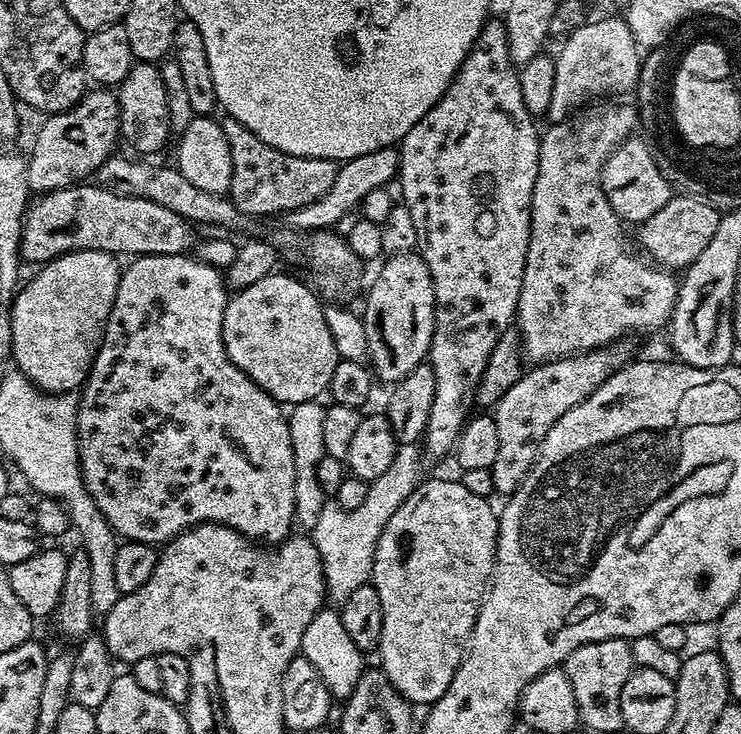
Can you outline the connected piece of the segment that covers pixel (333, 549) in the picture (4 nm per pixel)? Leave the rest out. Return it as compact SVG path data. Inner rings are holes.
M416 444L403 445L397 451L394 462L390 462L386 474L382 474L382 478L369 483L366 502L362 502L362 506L354 506L354 510L346 510L341 504L335 502L326 502L322 506L322 514L316 525L310 529L310 535L323 560L326 592L329 597L349 596L354 594L354 590L358 590L360 586L371 581L376 547L382 538L382 532L386 530L386 524L390 522L390 518L394 518L398 506L402 506L402 502L406 502L406 498L410 498L410 494L414 494L416 487L425 479L426 473L424 473L424 464L420 461L420 456L422 457L422 452Z

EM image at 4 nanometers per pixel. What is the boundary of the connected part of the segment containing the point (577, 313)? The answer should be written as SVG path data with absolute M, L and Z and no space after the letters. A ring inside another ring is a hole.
M592 102L583 108L576 109L572 115L565 120L557 120L549 123L548 129L543 129L540 137L540 153L538 154L538 178L534 178L534 194L532 195L532 217L530 218L530 242L526 254L526 270L522 278L522 290L518 298L518 306L514 317L515 323L520 323L518 335L525 357L532 359L533 365L550 364L554 360L561 360L567 356L576 356L580 352L589 352L595 348L606 348L610 344L623 341L624 336L631 332L656 332L659 328L667 329L672 319L672 311L676 308L676 293L678 291L678 280L669 269L661 268L647 255L639 251L628 252L628 240L624 237L625 225L619 214L610 206L606 194L602 188L602 170L610 158L610 154L624 140L633 135L638 121L638 112L631 103L616 104L620 102Z

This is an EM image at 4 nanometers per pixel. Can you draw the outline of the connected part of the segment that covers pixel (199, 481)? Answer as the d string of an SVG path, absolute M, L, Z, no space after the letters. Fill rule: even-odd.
M192 254L137 256L131 262L133 264L129 268L127 265L120 273L120 285L116 291L114 306L108 315L108 323L104 325L104 339L100 341L96 361L93 362L78 396L77 448L80 450L81 472L84 475L86 490L92 495L116 536L124 540L163 546L175 536L182 535L188 528L195 528L197 524L225 524L253 541L267 542L272 546L287 540L296 519L296 470L288 416L271 394L260 389L242 369L234 366L234 362L228 357L224 345L224 311L230 299L230 289L225 273Z

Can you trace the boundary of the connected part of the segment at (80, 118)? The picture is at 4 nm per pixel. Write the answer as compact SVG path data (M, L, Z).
M89 90L70 110L47 117L36 132L32 156L27 157L29 186L36 194L70 188L87 181L117 151L120 134L120 101L112 90Z

